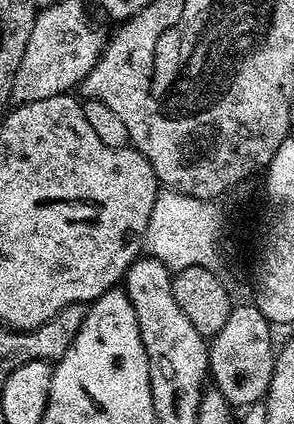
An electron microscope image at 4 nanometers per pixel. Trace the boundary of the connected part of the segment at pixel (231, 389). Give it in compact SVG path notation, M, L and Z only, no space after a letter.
M253 304L247 306L232 305L229 312L229 320L217 332L215 337L209 342L209 374L213 379L213 384L229 400L232 407L249 408L255 402L261 402L266 399L267 389L271 383L273 368L275 367L275 356L277 353L277 342L271 339L272 323L267 321L265 315L259 311Z

